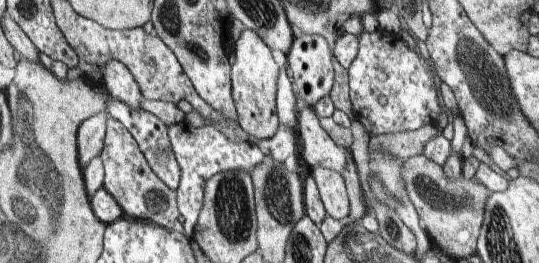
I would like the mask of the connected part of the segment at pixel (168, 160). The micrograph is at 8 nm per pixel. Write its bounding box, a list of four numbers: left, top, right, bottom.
[100,86,181,191]

